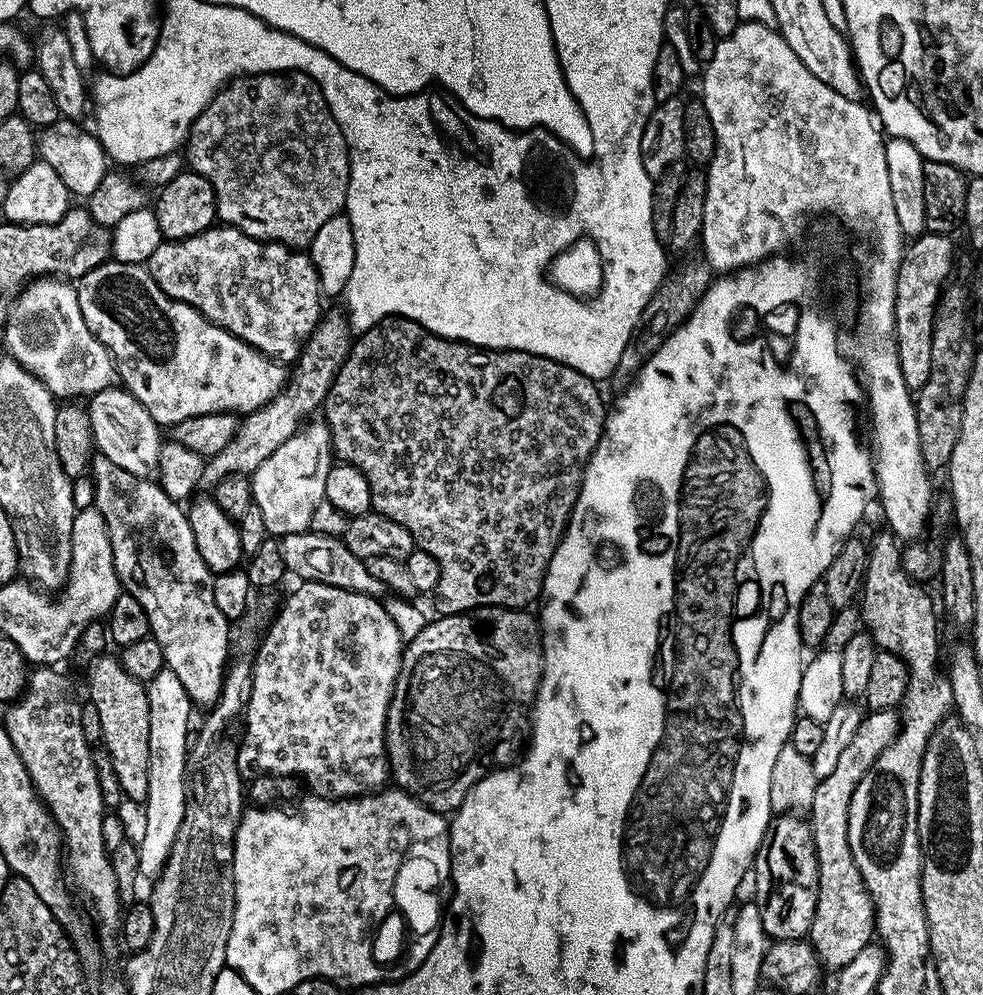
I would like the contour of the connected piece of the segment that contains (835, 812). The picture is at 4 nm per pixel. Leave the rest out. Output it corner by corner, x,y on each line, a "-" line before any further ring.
869,711
863,717
858,730
854,730
854,738
850,738
850,743
846,745
846,750
838,758
834,770
831,774
826,774
826,778
819,780
814,790
814,802
810,809
810,823
814,834
814,850
818,858
818,906
812,923
810,943
825,969
839,970
844,968
846,962
851,962
867,944
873,943
874,940
876,911
872,905
870,894
862,882
862,874
854,862
854,854
850,854
850,842
848,841
850,798
854,794
858,782
862,782
862,778
870,770
870,766
874,766
878,754
882,754
882,750
886,750
886,746
890,746
890,742
899,731
900,716
895,711

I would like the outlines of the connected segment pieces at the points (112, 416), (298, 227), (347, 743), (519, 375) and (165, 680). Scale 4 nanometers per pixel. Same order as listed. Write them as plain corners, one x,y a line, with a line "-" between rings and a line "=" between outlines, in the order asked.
113,386
101,392
93,392
87,401
86,411
92,427
92,443
99,455
110,458
114,466
122,466
122,470
130,470
130,474
135,476
148,478
159,469
161,425
150,418
146,406
131,396
127,388
=
276,44
276,48
280,48
280,60
268,60
268,72
237,76
236,79
228,81
205,109
198,114
187,134
186,160
191,171
202,174
202,178
206,178
210,182
210,186
214,186
216,214
221,225
239,228
246,235
261,242
285,244
287,248
304,250
311,245
314,234
318,234
318,229
324,223
330,222
330,218
341,215
348,193
348,143
338,122
332,117
332,112
329,110
326,98
319,86
304,72
282,72
284,52
288,52
288,44
=
301,583
288,596
288,601
279,605
274,619
267,625
262,639
254,652
252,660
252,689
248,699
248,707
244,709
244,745
235,753
236,765
244,778
257,776
295,776
306,785
307,791
314,796
323,796
326,800
346,800
371,794
389,783
388,755
384,749
384,731
388,707
394,694
394,686
398,678
400,663
404,657
405,642
399,636
398,627
391,621
385,605
377,597
364,592
351,592
337,586
=
387,316
385,320
379,320
370,330
359,333
353,339
352,348
348,351
348,356
342,362
342,366
338,370
338,374
334,378
334,382
324,399
322,405
322,413
324,412
324,416
322,416
322,420
323,423
328,425
328,429
330,430
333,453
343,463
358,466
362,470
362,474
366,474
366,482
370,482
373,509
382,513
386,518
394,518
394,522
406,526
406,530
410,530
410,534
412,535
413,545
416,548
426,550
426,554
430,554
438,562
440,577
436,583
434,593
435,599
440,599
436,604
437,609
435,611
437,613
446,616
458,616
471,613
473,610
479,610
481,608
518,608
524,610
532,606
528,604
534,603
533,605
535,605
541,599
544,591
544,575
548,573
550,558
554,554
556,547
560,544
560,539
564,536
564,528
568,524
569,518
572,517
572,507
576,505
576,499
580,493
580,483
584,477
584,467
588,465
588,460
594,454
594,450
600,441
600,436
604,433
606,404
604,408
604,400
600,397
600,392
596,388
599,388
597,381
592,380
586,374
582,374
578,370
574,370
557,360
551,360
545,356
530,354
529,352
519,352
513,348
501,348
499,350
494,348
476,348
473,344
465,344
462,340
448,340
444,336
436,336
434,333
426,331
418,322
407,320
404,316
=
167,666
153,680
147,681
146,687
150,702
150,786
148,797
142,801
144,833
141,834
140,840
138,839
138,847
141,877
156,878
168,860
170,850
174,846
174,838
178,838
178,826
182,826
186,810
190,747
188,723
192,720
194,705
190,694
186,694
186,686
178,682
178,674
171,672

